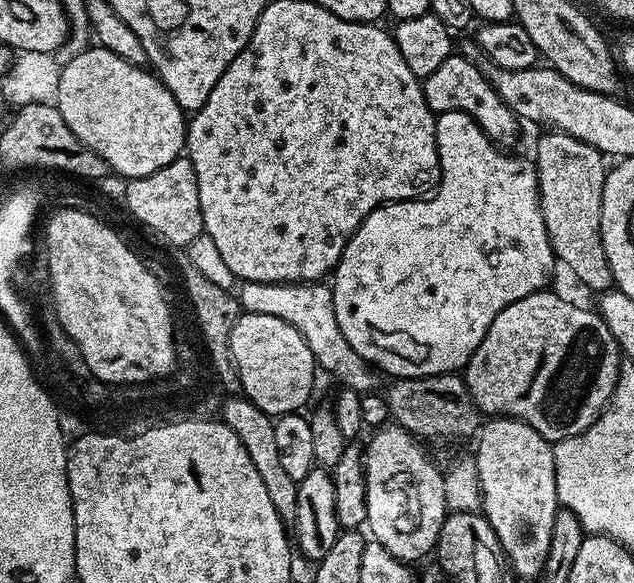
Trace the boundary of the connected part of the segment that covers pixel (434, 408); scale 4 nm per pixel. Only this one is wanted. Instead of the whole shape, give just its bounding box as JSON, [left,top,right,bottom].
[385,372,481,438]

